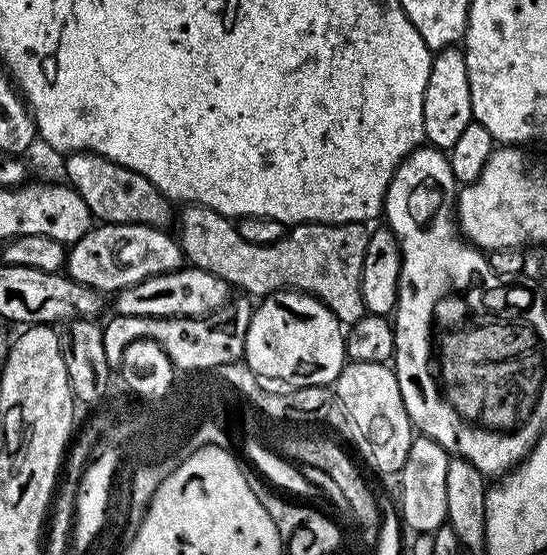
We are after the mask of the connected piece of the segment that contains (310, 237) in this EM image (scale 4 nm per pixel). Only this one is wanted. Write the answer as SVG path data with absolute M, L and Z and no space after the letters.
M186 205L181 208L182 210L182 220L178 223L177 234L180 236L180 246L182 249L183 256L193 266L199 267L202 270L206 270L210 274L214 274L216 278L225 279L228 284L233 285L235 288L243 287L246 292L251 296L258 295L257 297L265 297L270 294L271 291L275 289L293 289L295 291L305 291L308 295L314 295L320 302L322 302L325 307L332 312L335 317L337 317L338 322L343 325L349 325L360 321L362 315L367 314L366 306L362 300L362 270L364 269L364 249L368 249L368 237L370 236L370 231L367 230L363 224L360 223L300 223L294 226L291 226L289 230L285 232L285 235L282 239L276 240L274 243L270 244L254 244L249 243L244 240L243 237L240 237L240 233L237 232L235 224L231 222L229 218L220 213L216 213L212 209L207 207L200 207L197 205Z

